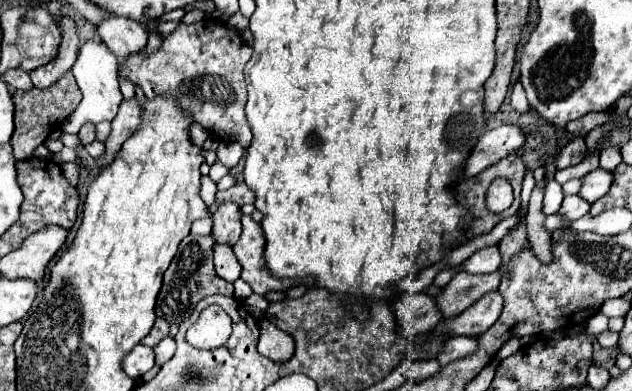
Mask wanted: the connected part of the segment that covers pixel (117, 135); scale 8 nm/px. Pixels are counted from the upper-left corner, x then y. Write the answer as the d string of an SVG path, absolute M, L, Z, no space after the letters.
M134 98L134 100L124 100L124 102L120 104L118 116L112 120L110 136L108 136L108 140L104 142L106 152L104 152L104 156L98 160L98 166L108 166L108 164L116 158L116 154L118 154L120 146L124 144L124 140L126 140L128 136L132 136L132 132L138 130L140 122L142 122L142 120L140 120L140 106L138 106L136 98Z

